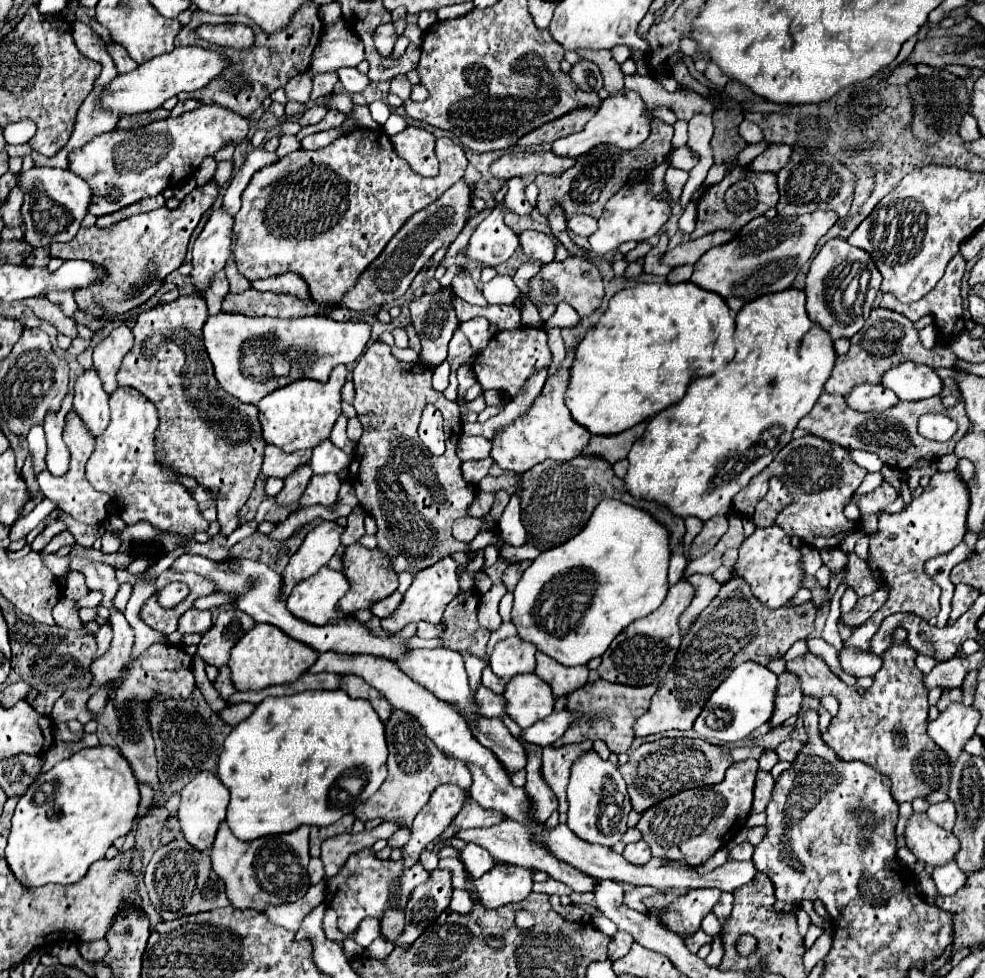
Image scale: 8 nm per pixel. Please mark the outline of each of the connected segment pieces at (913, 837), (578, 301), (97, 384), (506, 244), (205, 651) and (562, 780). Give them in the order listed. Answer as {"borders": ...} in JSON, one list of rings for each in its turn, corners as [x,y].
{"borders":[[[[913,813],[905,827],[905,837],[913,855],[931,867],[943,867],[949,861],[955,861],[961,849],[957,837],[953,837],[951,831],[931,823],[925,813]]],[[[569,257],[565,261],[551,261],[547,265],[541,267],[541,271],[529,279],[529,293],[521,293],[517,299],[517,307],[523,311],[525,309],[525,299],[533,301],[535,307],[543,305],[543,303],[569,303],[579,315],[581,319],[587,319],[589,315],[593,315],[603,299],[603,281],[601,281],[601,273],[599,269],[589,261],[589,259],[577,259],[577,257]]],[[[95,367],[83,371],[75,379],[73,393],[75,393],[73,409],[77,411],[77,415],[81,415],[91,435],[99,437],[105,425],[109,423],[109,405],[107,405],[109,395],[105,393],[101,377]]],[[[495,209],[473,231],[465,247],[465,257],[483,267],[497,267],[499,263],[505,263],[515,253],[517,245],[519,239],[515,231],[505,225],[503,211]]],[[[233,607],[233,609],[221,611],[213,627],[201,637],[197,645],[197,655],[203,657],[205,663],[223,667],[231,657],[231,649],[253,627],[255,627],[253,617],[249,617],[241,609]]],[[[581,741],[581,743],[571,743],[571,745],[547,745],[543,747],[543,777],[553,789],[553,793],[559,799],[559,813],[561,821],[567,821],[567,783],[569,783],[569,769],[571,763],[577,759],[577,753],[583,753],[593,747],[593,741]]]]}

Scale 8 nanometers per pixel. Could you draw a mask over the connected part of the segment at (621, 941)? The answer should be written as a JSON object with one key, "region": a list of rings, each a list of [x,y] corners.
{"region":[[[617,931],[609,943],[609,961],[617,961],[617,959],[625,957],[629,953],[631,945],[633,945],[633,937],[629,937],[629,933]]]}

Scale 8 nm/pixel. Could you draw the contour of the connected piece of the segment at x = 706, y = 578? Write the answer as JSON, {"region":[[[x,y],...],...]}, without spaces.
{"region":[[[691,575],[687,579],[693,587],[695,587],[695,599],[691,601],[691,605],[685,609],[685,613],[681,615],[681,629],[689,629],[689,625],[697,618],[697,615],[709,605],[711,599],[717,595],[717,589],[721,587],[711,575]]]}

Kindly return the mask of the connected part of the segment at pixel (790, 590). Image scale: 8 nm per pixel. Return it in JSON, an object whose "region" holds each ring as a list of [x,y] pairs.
{"region":[[[771,525],[771,527],[765,527],[765,529],[755,529],[755,533],[751,535],[751,537],[747,537],[743,543],[741,543],[741,547],[739,547],[739,557],[737,557],[737,561],[735,561],[735,565],[733,565],[733,571],[739,575],[739,577],[743,577],[749,585],[751,585],[751,589],[753,589],[753,595],[761,601],[761,603],[765,603],[767,607],[781,607],[787,599],[791,599],[797,591],[799,591],[799,583],[801,583],[801,567],[799,567],[799,549],[795,549],[793,545],[791,545],[791,541],[789,541],[791,537],[781,529],[781,527],[777,527],[777,525]]]}

